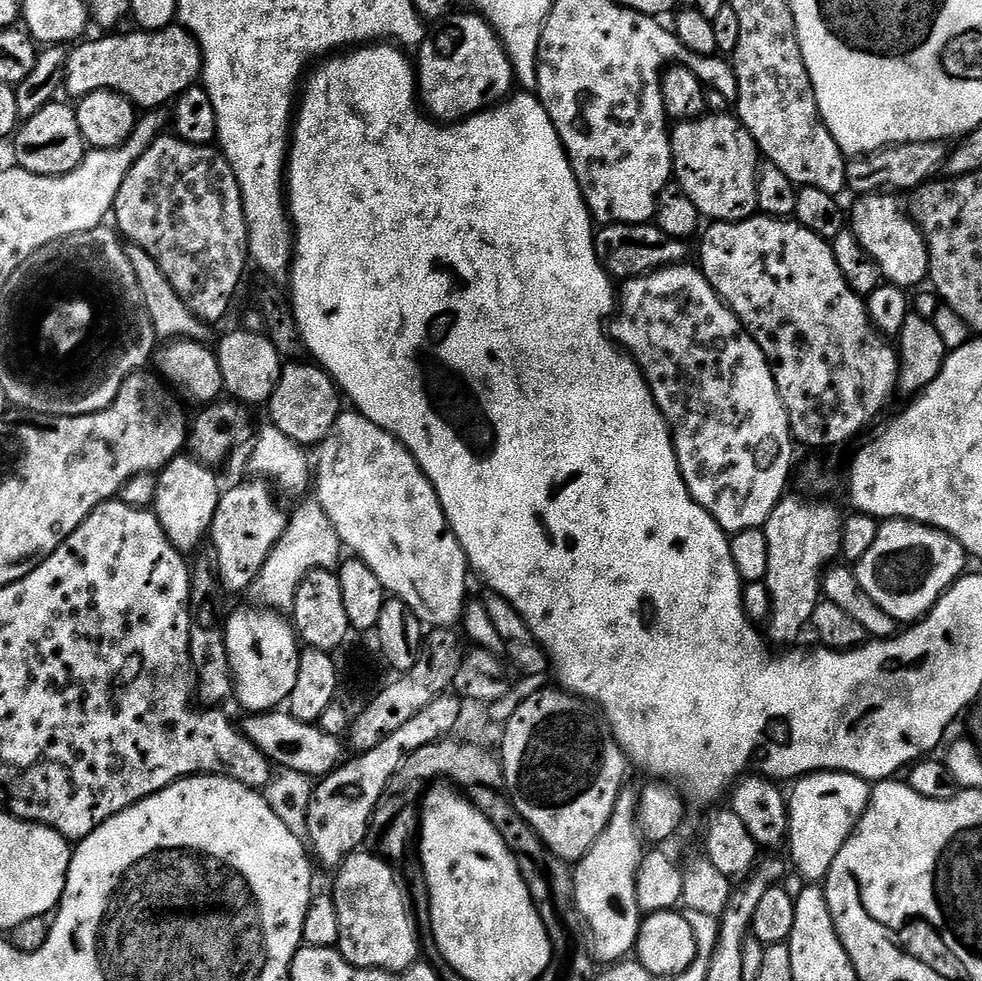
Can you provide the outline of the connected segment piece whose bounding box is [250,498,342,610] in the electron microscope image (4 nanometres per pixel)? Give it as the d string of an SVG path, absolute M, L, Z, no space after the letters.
M305 499L297 503L295 508L296 513L291 513L282 538L278 538L274 550L266 558L250 589L250 596L256 599L253 601L268 610L291 609L298 594L298 586L309 574L319 568L335 569L342 560L342 545L338 534L317 500Z

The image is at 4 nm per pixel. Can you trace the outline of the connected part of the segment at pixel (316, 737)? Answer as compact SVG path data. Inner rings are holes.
M287 710L257 712L245 715L243 718L245 719L244 724L242 723L244 736L277 769L297 772L309 778L323 778L339 768L345 759L346 748L341 737L326 734L316 724L302 722L291 716Z

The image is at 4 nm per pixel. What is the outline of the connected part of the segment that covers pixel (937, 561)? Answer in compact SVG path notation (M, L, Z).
M884 520L878 538L854 566L856 581L898 622L915 622L940 601L940 596L955 584L965 571L966 553L953 537L914 520Z

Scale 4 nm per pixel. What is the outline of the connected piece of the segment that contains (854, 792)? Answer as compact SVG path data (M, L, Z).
M813 772L807 776L799 777L791 785L792 796L787 797L788 801L788 839L786 841L787 851L792 851L792 864L796 867L796 872L800 876L805 876L805 881L808 882L820 882L823 881L824 877L828 875L830 866L834 862L834 858L838 856L838 850L842 850L844 843L849 840L852 836L852 831L858 826L858 822L862 818L862 814L868 808L868 803L870 802L870 794L872 793L872 784L869 781L863 780L860 776L855 776L849 772Z

